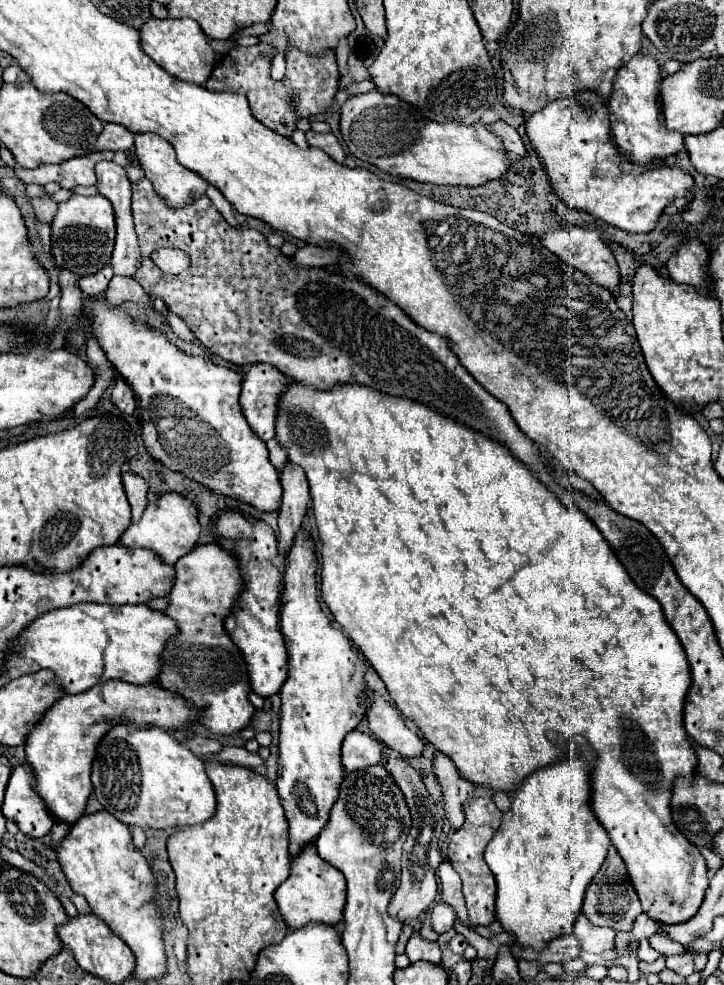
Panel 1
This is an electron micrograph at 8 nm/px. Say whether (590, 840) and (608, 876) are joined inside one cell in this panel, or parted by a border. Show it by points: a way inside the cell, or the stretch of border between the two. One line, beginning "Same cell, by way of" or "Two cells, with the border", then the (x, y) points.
Two cells, with the border (582, 912), (585, 893), (592, 880), (601, 870), (611, 844)

